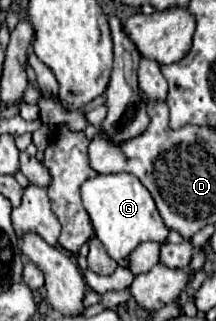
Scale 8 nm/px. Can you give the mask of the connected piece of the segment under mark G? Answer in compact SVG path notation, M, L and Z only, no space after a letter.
M130 173L96 175L94 179L88 179L82 185L82 201L94 225L96 237L102 241L106 253L116 261L130 255L140 243L164 243L168 239L170 231L166 229L150 191Z

